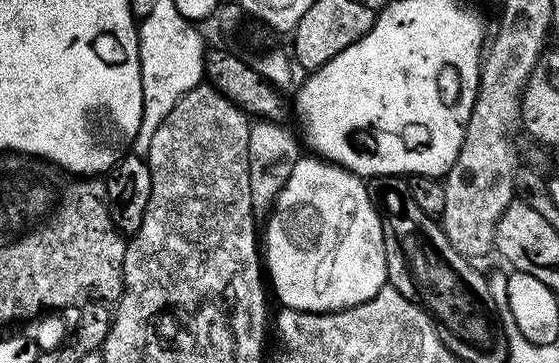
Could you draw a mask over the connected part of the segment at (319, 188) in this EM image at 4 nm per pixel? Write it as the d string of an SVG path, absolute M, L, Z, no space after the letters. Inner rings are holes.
M300 157L297 165L293 165L293 173L289 173L289 181L285 181L281 193L275 198L274 207L266 216L266 219L268 218L267 232L262 232L261 235L261 255L265 260L265 275L269 280L269 287L273 295L273 290L275 290L276 297L283 302L282 306L288 311L343 311L347 307L356 307L369 301L382 287L388 286L383 230L379 214L376 213L375 206L371 204L371 192L368 184L362 178L353 178L350 171L344 171L342 167L336 167L335 164L329 163L325 159L310 158Z

